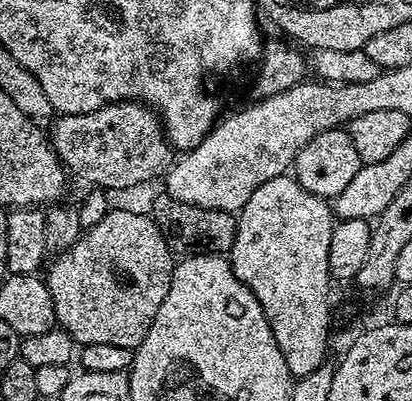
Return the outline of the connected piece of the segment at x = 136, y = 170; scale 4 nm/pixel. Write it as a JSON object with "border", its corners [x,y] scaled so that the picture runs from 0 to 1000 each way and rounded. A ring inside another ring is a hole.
{"border":[[[265,254],[231,279],[199,284],[150,284],[126,297],[129,374],[148,397],[170,436],[189,434],[197,444],[226,454],[228,466],[257,479],[313,474],[320,464],[342,464],[369,444],[388,446],[408,426],[425,394],[425,377],[400,339],[400,317],[379,274],[347,254]]]}

